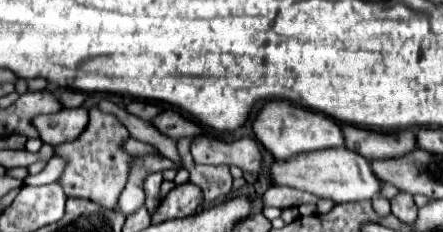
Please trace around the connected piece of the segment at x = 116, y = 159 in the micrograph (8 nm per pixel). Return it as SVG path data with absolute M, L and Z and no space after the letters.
M91 106L89 110L89 126L85 132L73 140L55 146L55 154L63 156L67 160L67 168L59 182L63 184L63 190L67 196L79 196L79 198L89 198L105 208L115 208L117 198L121 190L125 188L127 182L127 172L129 172L129 154L121 150L123 140L129 136L127 128L117 120L113 114L101 112L97 106Z

